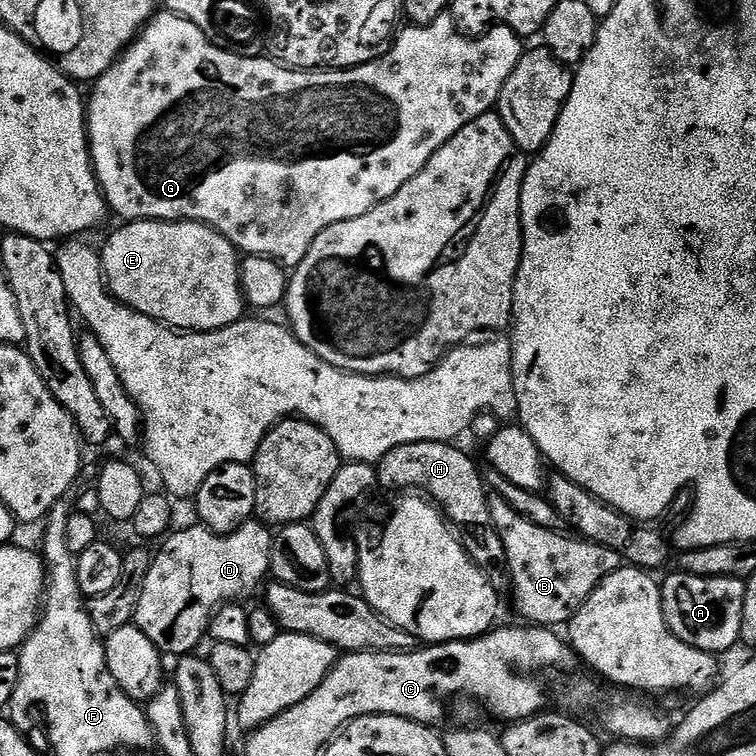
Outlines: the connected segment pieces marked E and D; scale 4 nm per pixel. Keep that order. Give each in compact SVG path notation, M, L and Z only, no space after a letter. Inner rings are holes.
M133 220L125 223L102 248L106 287L121 304L181 332L213 332L238 322L246 312L240 289L238 249L222 234L196 220Z
M253 518L225 536L195 527L173 531L159 545L161 548L155 549L150 570L139 587L134 627L142 630L165 657L195 653L208 636L208 624L216 609L221 604L243 601L247 592L259 589L270 576L274 532L269 525Z

